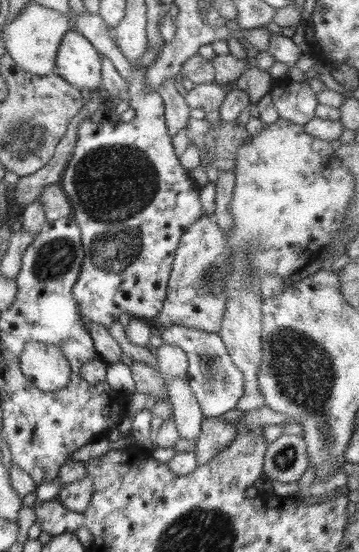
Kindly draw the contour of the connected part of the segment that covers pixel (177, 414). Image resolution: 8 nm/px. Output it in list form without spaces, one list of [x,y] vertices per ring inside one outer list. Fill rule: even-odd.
[[[186,376],[181,379],[171,377],[167,383],[169,401],[173,405],[172,419],[176,424],[179,438],[196,441],[200,436],[203,413],[200,402],[189,387],[189,379]]]

